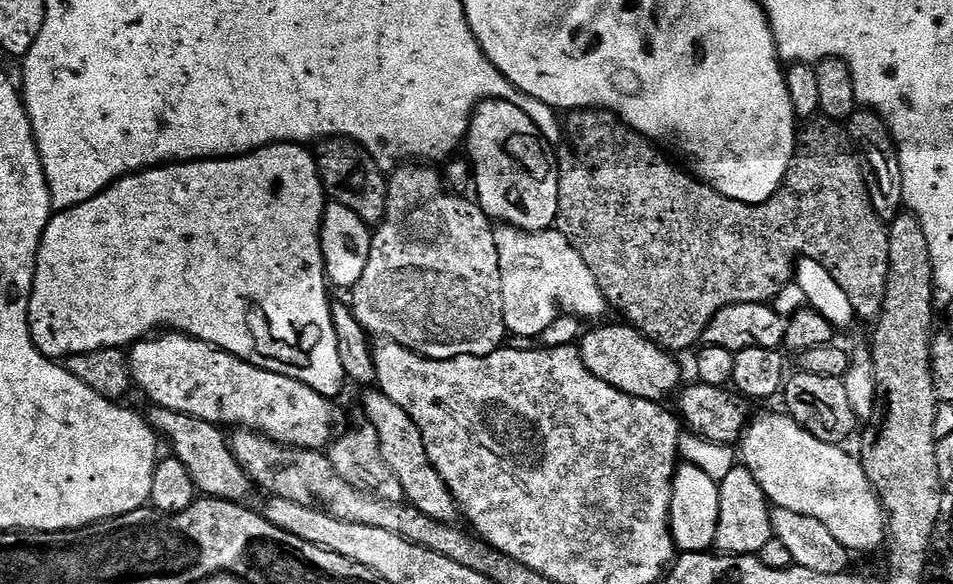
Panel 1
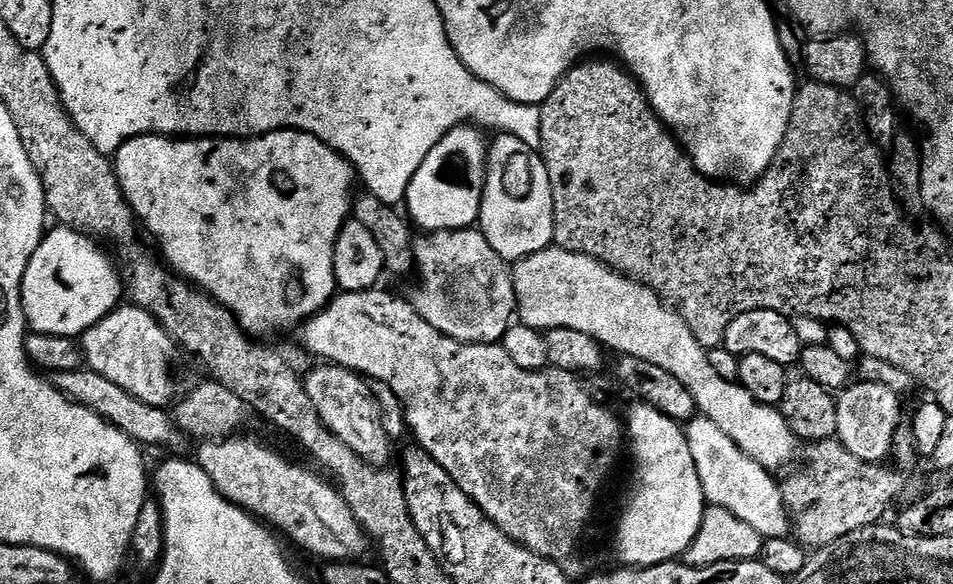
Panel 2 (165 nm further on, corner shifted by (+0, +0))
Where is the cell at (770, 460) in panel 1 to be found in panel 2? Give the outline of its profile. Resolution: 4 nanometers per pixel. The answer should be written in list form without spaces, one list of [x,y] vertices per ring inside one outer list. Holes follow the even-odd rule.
[[[555,246],[544,248],[538,254],[530,254],[525,260],[515,261],[512,281],[516,291],[519,323],[541,330],[582,330],[582,334],[590,334],[590,338],[597,340],[605,349],[613,348],[620,356],[642,358],[654,366],[660,366],[662,370],[666,370],[666,374],[672,374],[674,378],[678,378],[678,382],[682,382],[684,389],[694,398],[699,415],[714,422],[714,426],[718,426],[718,430],[730,437],[754,462],[766,469],[777,470],[776,468],[786,467],[795,458],[798,441],[783,412],[773,405],[755,400],[740,383],[718,378],[714,366],[710,366],[708,361],[708,352],[696,341],[690,326],[686,326],[675,307],[663,303],[651,288],[637,280],[629,280],[619,272],[613,272],[594,258]]]

